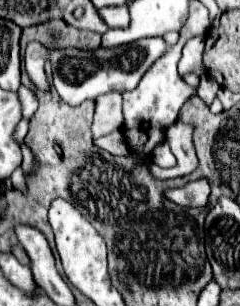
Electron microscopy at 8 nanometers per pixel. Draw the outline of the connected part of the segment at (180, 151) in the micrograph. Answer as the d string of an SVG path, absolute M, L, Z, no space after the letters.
M179 121L166 130L165 141L171 146L171 150L177 158L177 164L169 170L153 168L151 172L155 172L155 176L159 176L159 178L177 178L177 176L185 176L185 174L189 174L197 168L197 156L195 156L192 132L193 127L191 125Z

